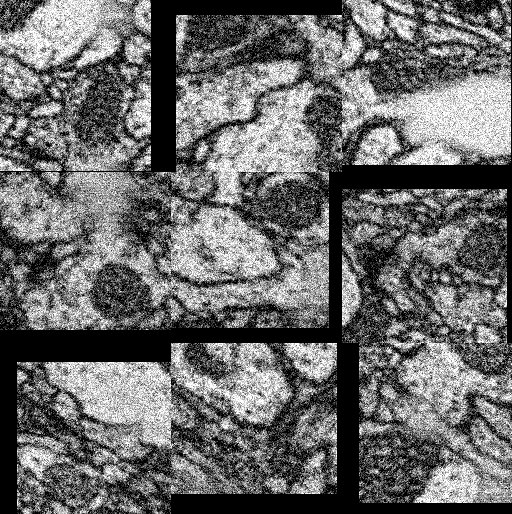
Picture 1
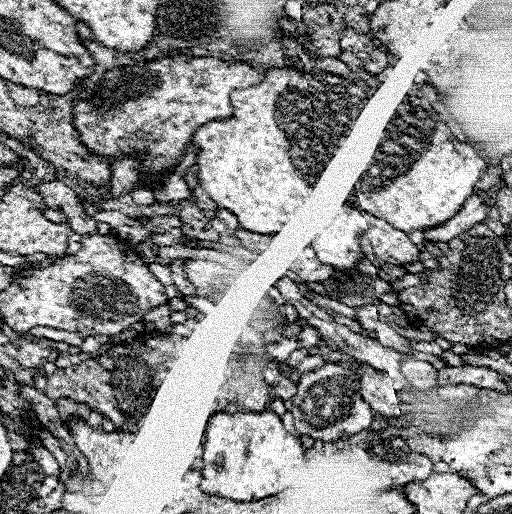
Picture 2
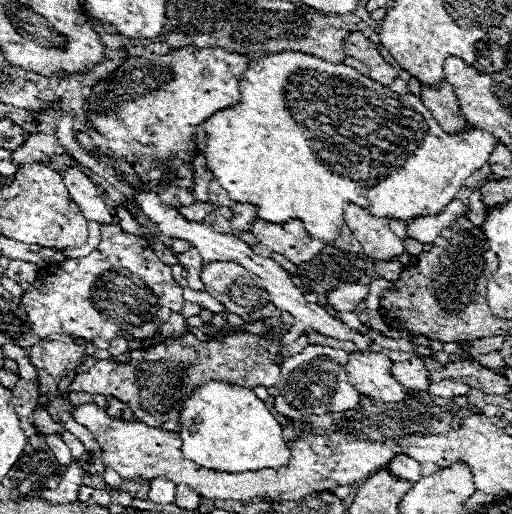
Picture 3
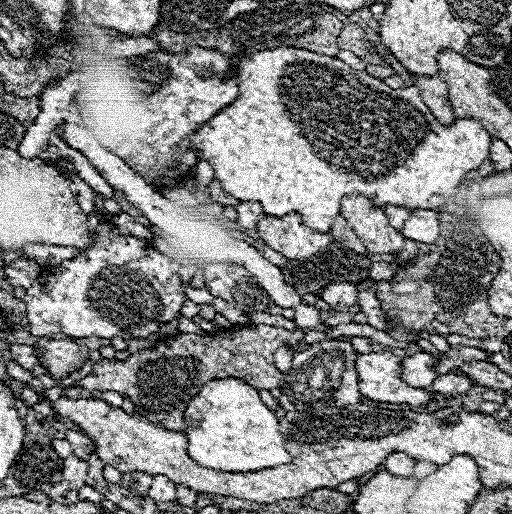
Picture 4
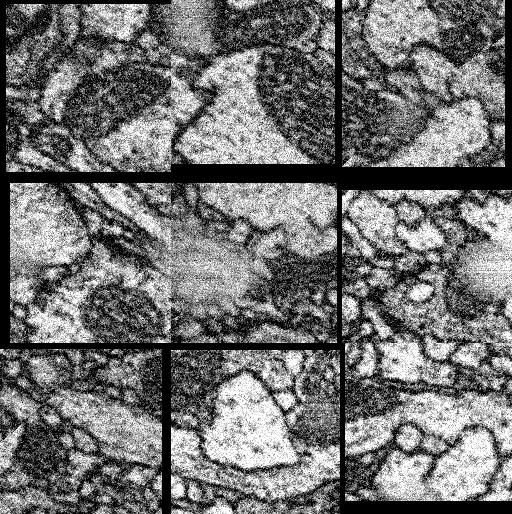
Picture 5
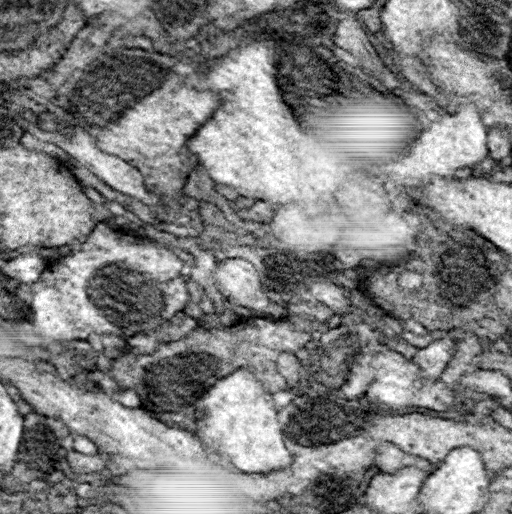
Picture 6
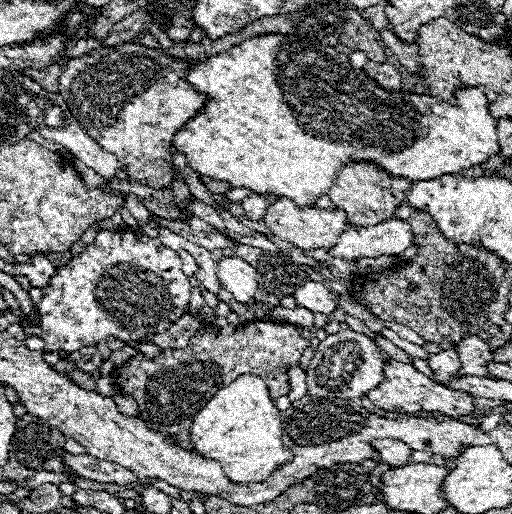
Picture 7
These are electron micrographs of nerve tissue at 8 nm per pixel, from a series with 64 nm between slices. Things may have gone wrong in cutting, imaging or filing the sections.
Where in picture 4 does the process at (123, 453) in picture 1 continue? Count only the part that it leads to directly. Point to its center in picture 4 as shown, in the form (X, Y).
(290, 235)

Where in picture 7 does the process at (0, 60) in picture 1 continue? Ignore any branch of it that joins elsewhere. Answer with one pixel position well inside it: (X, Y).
(362, 191)

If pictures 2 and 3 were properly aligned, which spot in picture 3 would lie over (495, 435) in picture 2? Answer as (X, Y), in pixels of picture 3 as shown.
(486, 435)

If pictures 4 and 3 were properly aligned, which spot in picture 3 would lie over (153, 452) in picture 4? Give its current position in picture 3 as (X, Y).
(153, 452)

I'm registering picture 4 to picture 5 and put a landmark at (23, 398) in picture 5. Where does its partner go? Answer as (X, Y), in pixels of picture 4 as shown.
(43, 384)

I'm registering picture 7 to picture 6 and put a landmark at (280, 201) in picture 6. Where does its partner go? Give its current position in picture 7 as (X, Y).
(269, 200)

